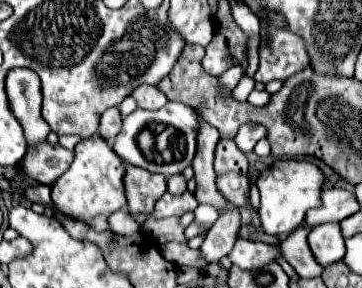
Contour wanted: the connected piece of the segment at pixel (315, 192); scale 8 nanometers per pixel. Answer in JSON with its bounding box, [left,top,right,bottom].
[257,159,325,235]

